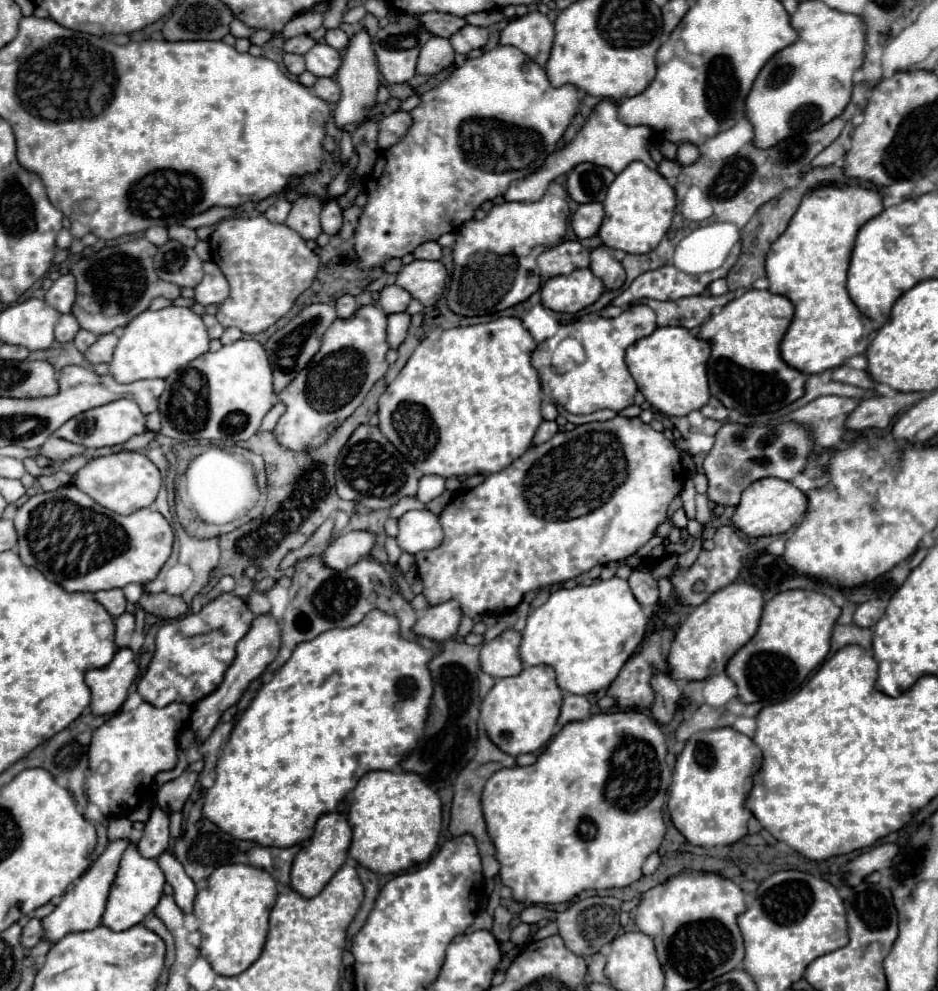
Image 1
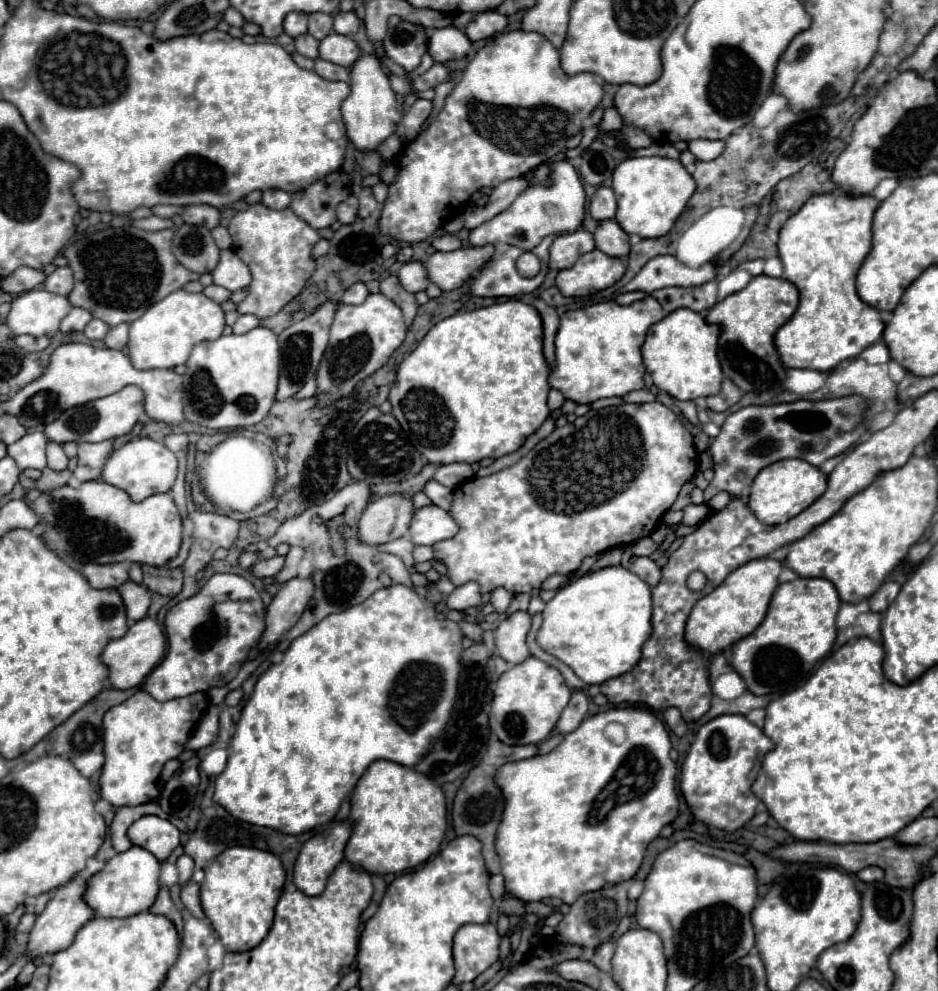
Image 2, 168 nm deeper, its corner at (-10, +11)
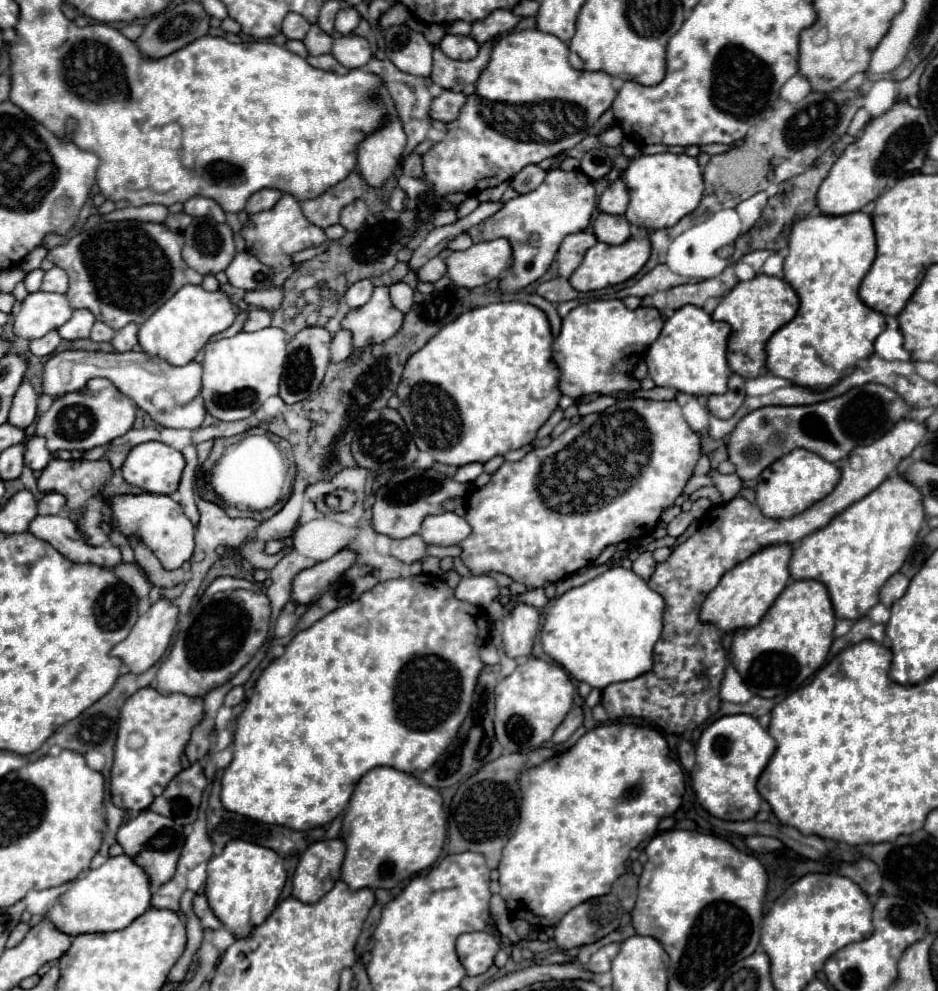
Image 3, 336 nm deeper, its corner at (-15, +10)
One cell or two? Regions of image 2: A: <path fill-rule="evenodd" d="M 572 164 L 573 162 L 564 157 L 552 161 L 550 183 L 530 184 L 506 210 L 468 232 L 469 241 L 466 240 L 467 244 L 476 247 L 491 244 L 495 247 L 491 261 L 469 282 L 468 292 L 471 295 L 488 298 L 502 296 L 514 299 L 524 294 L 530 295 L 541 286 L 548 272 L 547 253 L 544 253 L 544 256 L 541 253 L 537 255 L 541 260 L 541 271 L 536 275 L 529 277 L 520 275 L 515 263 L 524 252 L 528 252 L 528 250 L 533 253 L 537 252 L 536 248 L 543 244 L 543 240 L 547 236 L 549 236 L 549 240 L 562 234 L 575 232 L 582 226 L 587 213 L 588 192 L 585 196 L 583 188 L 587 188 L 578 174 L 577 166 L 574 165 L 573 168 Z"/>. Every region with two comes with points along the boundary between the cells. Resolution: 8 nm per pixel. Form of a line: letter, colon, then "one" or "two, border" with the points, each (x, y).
A: one

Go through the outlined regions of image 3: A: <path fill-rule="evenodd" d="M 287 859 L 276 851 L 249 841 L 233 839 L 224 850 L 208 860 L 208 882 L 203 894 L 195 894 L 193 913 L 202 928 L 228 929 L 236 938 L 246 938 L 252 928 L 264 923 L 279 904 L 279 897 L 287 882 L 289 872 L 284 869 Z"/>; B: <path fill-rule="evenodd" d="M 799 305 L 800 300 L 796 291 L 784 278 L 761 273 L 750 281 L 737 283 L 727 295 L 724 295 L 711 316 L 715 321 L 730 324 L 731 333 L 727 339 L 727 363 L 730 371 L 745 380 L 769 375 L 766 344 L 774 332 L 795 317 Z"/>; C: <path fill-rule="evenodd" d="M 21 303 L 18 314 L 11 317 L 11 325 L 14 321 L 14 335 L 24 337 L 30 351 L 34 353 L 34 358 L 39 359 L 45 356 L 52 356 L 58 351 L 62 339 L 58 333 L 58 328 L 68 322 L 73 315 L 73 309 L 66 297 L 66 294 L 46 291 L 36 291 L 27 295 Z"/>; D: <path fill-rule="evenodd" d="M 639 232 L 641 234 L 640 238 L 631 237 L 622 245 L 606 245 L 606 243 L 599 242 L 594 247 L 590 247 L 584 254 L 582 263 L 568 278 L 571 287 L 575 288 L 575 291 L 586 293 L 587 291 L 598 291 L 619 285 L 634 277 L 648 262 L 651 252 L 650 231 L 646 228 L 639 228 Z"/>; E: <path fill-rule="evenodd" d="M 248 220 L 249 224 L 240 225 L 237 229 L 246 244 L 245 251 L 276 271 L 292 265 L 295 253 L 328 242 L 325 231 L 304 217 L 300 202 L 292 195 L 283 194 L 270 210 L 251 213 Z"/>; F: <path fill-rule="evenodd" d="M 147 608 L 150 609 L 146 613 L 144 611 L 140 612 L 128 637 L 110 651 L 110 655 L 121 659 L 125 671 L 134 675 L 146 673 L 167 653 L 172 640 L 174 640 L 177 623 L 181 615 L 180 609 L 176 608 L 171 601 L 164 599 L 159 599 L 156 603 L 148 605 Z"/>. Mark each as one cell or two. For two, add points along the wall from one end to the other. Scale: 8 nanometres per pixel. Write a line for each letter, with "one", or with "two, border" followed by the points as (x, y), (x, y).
A: two, border (204, 893), (211, 912), (222, 926)
B: one
C: two, border (56, 330), (52, 329), (42, 336), (26, 341)
D: one
E: one
F: one

